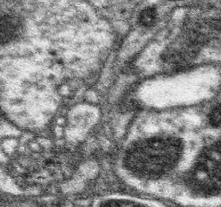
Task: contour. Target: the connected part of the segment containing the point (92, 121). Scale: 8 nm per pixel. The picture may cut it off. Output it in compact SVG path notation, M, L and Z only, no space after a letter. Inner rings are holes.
M78 97L63 109L63 114L67 121L63 136L64 153L71 154L74 147L78 148L101 122L101 106L90 104Z

